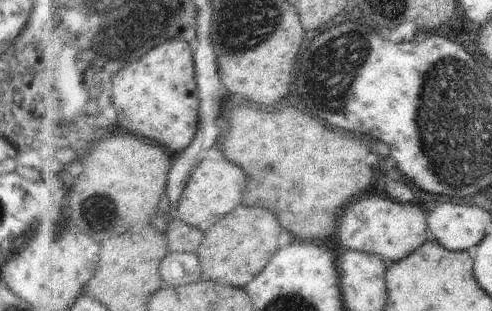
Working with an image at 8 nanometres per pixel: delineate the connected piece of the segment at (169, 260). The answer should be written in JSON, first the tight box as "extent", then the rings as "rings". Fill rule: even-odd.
{"extent":[162,252,203,285],"rings":[[[177,252],[165,258],[162,265],[162,275],[169,285],[189,285],[201,281],[203,267],[198,252]]]}

